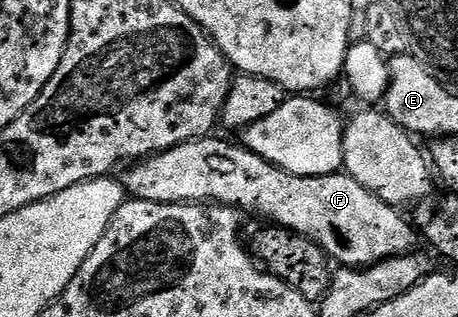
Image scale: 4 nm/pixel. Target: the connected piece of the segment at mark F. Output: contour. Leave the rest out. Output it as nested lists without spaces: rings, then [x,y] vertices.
[[[210,134],[202,136],[199,140],[191,142],[183,142],[179,146],[175,146],[171,150],[163,150],[154,156],[147,156],[144,160],[138,160],[128,169],[129,172],[123,176],[123,183],[126,193],[134,200],[146,200],[147,202],[155,202],[156,204],[208,204],[216,202],[224,204],[228,207],[240,210],[242,213],[258,212],[261,216],[266,216],[266,221],[272,222],[274,225],[280,226],[288,231],[295,232],[299,236],[306,236],[308,240],[313,240],[324,250],[325,255],[332,258],[338,265],[346,268],[368,268],[370,264],[378,264],[381,260],[386,260],[392,256],[404,256],[405,253],[414,251],[417,236],[413,233],[413,228],[400,216],[398,209],[392,204],[383,202],[375,194],[371,194],[371,190],[367,190],[363,186],[359,186],[359,182],[355,182],[355,178],[351,178],[348,174],[334,174],[331,176],[296,176],[290,172],[283,171],[282,168],[276,168],[271,162],[267,162],[259,154],[255,154],[250,148],[242,146],[240,143],[232,144],[229,140],[216,140],[216,135]]]

